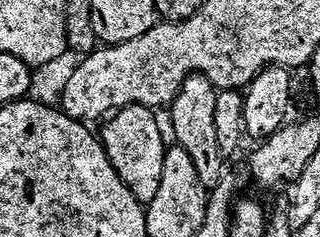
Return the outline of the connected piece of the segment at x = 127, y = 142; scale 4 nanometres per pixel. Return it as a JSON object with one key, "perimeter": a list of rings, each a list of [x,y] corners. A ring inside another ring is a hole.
{"perimeter":[[[129,104],[105,117],[100,139],[106,156],[112,162],[116,174],[126,183],[128,190],[145,206],[152,202],[160,186],[160,169],[164,167],[167,141],[162,141],[162,128],[153,111],[145,104]]]}

